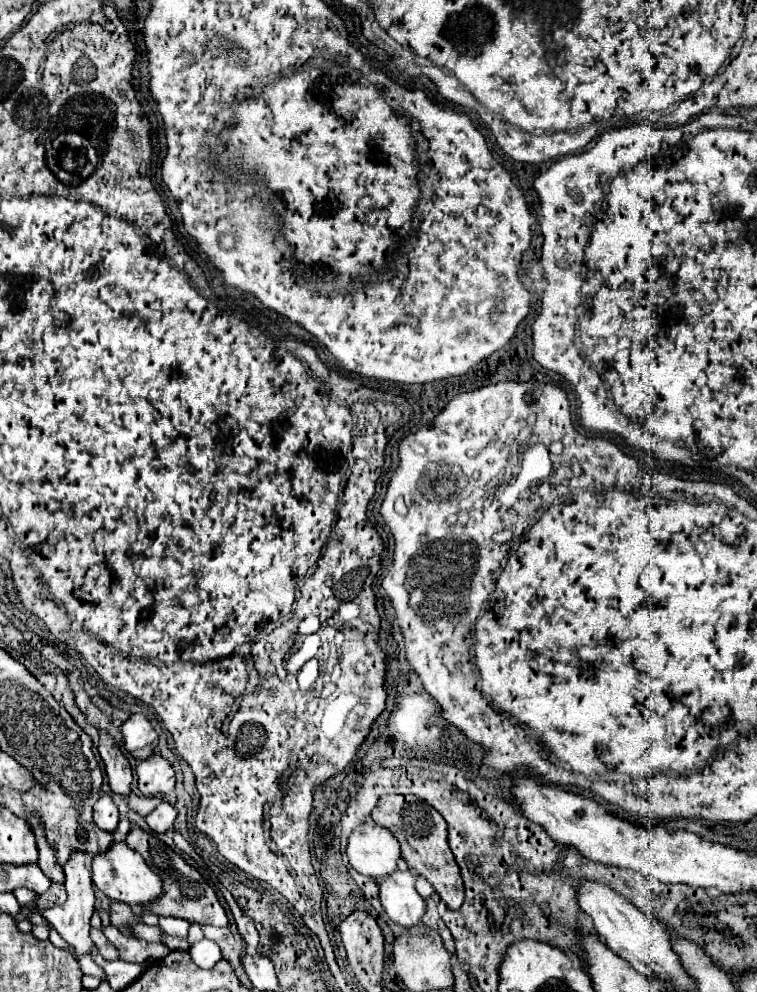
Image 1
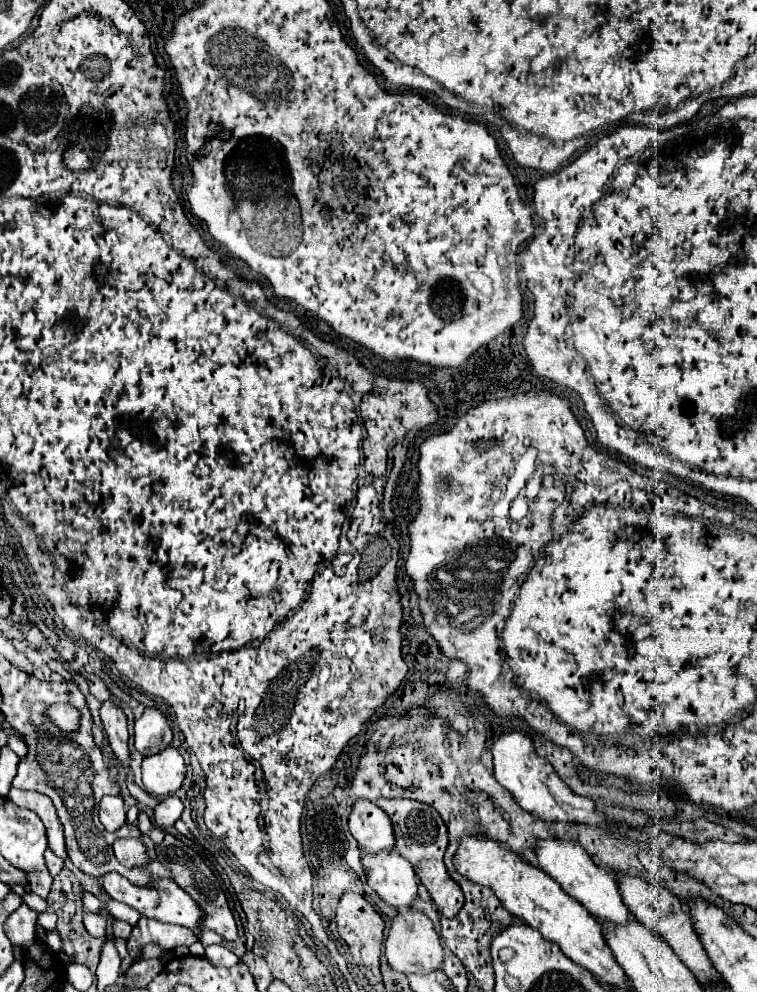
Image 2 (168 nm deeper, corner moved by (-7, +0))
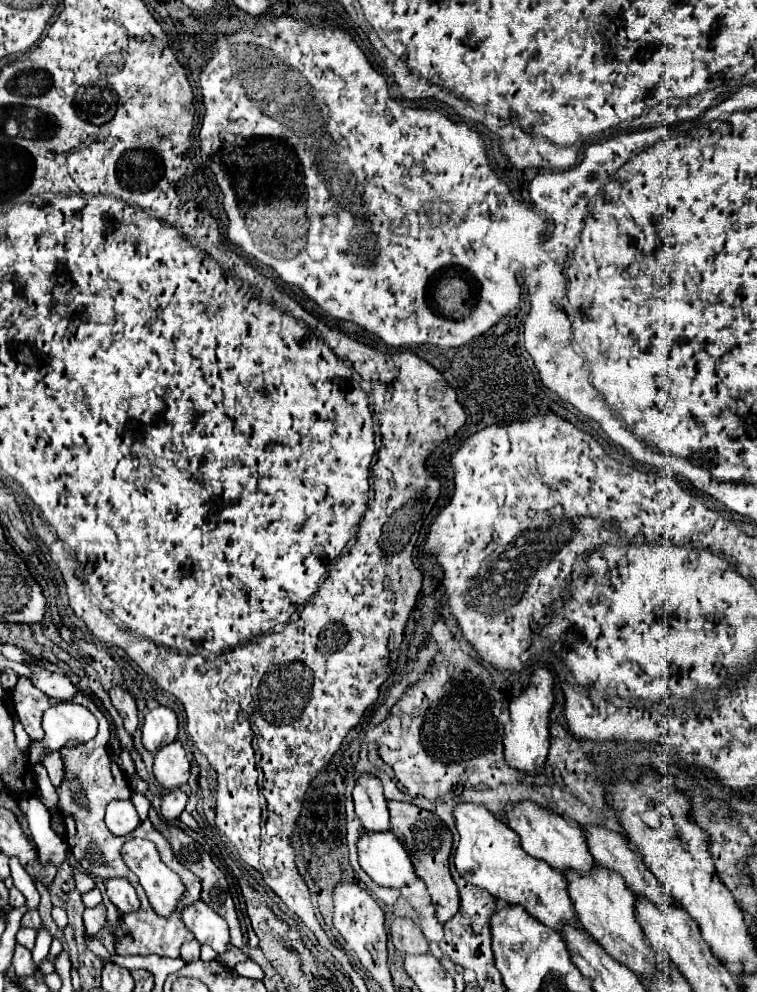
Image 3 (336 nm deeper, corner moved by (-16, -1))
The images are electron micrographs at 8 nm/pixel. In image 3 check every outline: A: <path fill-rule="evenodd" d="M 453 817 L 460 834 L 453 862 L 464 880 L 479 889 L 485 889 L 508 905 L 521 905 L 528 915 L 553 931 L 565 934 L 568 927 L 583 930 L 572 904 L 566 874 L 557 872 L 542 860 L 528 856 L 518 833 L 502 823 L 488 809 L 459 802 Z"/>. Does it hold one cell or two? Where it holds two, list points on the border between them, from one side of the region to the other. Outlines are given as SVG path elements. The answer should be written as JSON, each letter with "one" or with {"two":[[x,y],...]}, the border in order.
{"A":"one"}

